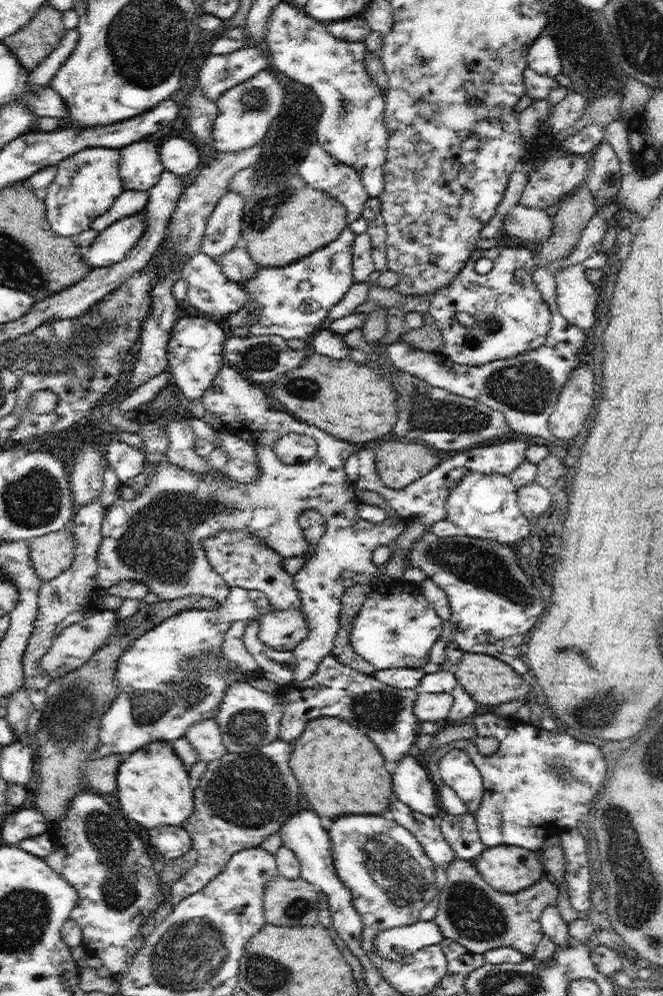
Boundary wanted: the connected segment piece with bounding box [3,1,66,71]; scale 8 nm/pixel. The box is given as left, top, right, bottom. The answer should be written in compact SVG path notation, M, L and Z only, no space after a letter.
M44 2L40 13L32 17L28 27L11 34L3 43L27 70L34 70L61 43L66 30L63 14Z

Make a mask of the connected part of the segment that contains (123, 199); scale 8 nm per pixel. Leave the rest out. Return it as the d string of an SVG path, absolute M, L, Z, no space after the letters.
M125 189L116 197L112 206L104 214L96 218L96 221L92 222L91 229L100 233L108 229L108 226L116 221L132 216L137 212L143 212L148 199L149 193L146 191Z

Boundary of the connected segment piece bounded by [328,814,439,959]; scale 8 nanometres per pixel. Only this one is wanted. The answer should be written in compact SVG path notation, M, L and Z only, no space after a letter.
M342 816L332 822L328 832L334 866L340 880L351 890L352 906L362 918L362 950L375 959L374 939L378 933L420 921L422 908L439 890L435 864L409 830L382 816Z

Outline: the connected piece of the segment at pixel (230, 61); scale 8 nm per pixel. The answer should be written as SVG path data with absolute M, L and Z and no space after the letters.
M247 43L236 52L211 54L202 65L196 81L204 97L216 103L222 93L256 77L269 66L270 56L266 49Z

